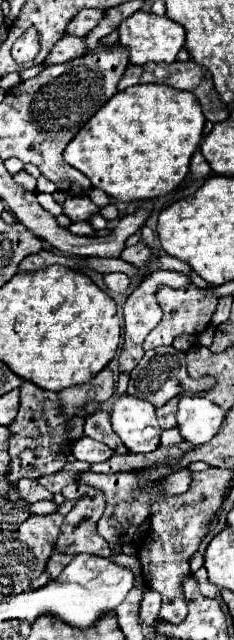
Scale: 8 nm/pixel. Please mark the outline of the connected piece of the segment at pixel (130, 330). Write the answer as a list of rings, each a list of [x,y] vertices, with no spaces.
[[[156,270],[156,272],[144,272],[138,280],[138,286],[130,292],[130,296],[124,302],[124,346],[120,350],[118,356],[118,374],[128,374],[130,370],[134,370],[134,366],[140,362],[140,358],[144,356],[144,348],[142,342],[148,336],[148,332],[160,322],[162,318],[162,308],[156,304],[156,292],[162,286],[170,286],[170,288],[186,288],[190,286],[192,280],[188,276],[184,276],[182,272],[172,272],[172,270]]]

